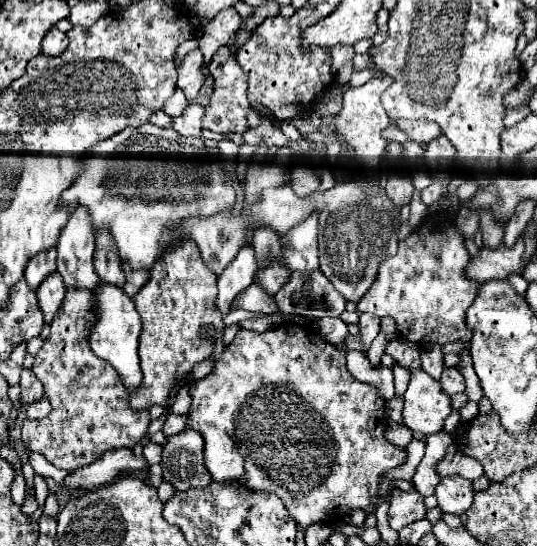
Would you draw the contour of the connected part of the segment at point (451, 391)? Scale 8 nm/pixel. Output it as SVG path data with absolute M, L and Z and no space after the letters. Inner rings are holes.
M445 367L443 375L441 375L441 385L447 395L455 395L455 393L465 391L465 379L463 379L459 367Z

